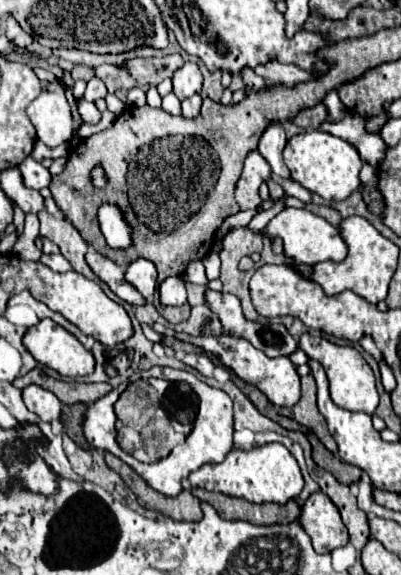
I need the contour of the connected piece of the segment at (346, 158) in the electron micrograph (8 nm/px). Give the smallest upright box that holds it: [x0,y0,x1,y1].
[284,130,362,202]

